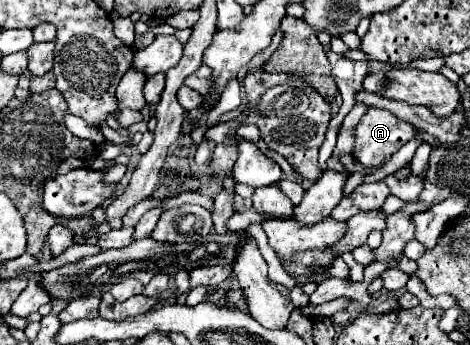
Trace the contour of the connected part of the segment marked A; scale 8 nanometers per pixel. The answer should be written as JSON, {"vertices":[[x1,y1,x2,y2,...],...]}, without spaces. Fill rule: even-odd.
{"vertices":[[370,107,354,129,354,159,362,165,384,163,414,137,414,127,392,113]]}

